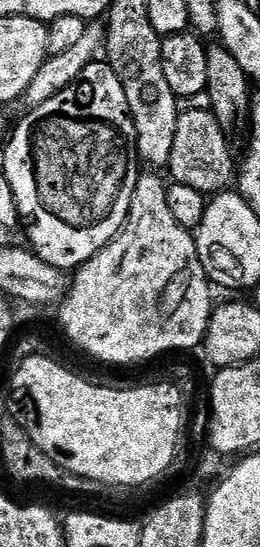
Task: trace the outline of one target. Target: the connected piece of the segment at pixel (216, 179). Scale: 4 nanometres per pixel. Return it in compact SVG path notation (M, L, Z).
M184 109L177 120L177 136L173 136L169 173L175 182L187 184L189 188L197 188L202 194L214 196L226 191L230 187L227 185L230 182L232 185L236 177L237 158L235 162L231 149L233 149L232 143L221 128L221 124L217 124L210 109Z

